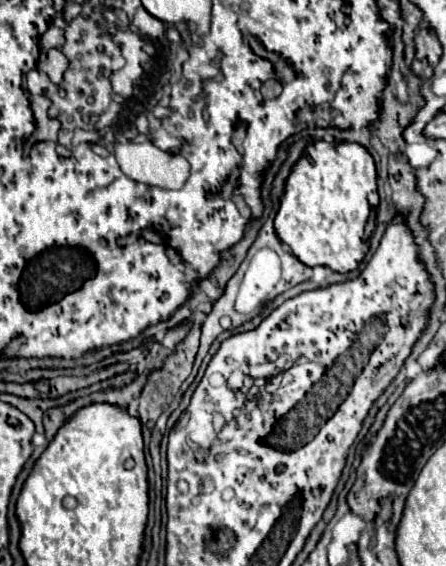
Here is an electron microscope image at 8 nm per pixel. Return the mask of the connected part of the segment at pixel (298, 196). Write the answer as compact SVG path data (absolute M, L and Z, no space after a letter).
M315 141L305 147L303 155L291 167L289 177L285 179L285 189L279 201L279 211L275 215L275 231L283 243L289 245L291 253L305 265L327 265L337 273L347 273L357 269L361 259L369 249L369 239L365 235L365 227L369 221L371 209L377 209L379 195L375 185L377 173L373 157L363 149L363 145L355 143L327 143Z

